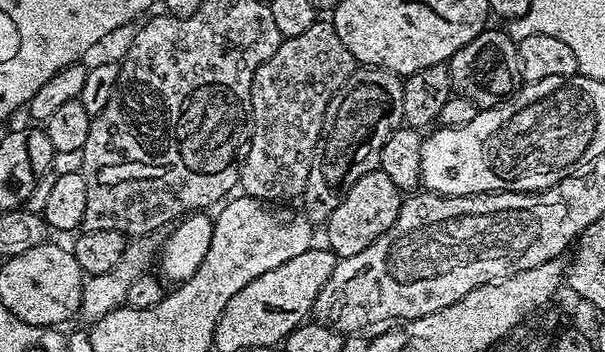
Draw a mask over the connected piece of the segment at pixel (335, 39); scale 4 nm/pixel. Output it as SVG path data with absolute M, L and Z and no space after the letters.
M318 21L306 33L280 42L278 53L254 73L250 89L252 140L240 165L238 184L243 194L265 201L292 201L288 199L303 196L324 114L353 70L350 49L342 45L342 37L338 37L331 22Z

